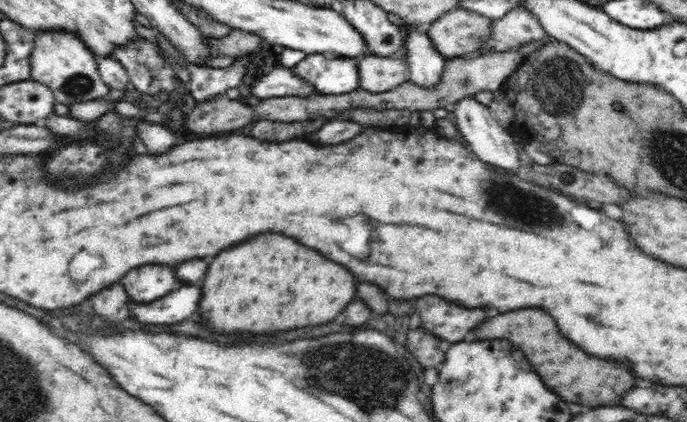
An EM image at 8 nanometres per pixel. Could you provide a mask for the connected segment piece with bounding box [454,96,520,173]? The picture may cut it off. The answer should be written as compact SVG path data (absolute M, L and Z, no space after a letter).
M466 96L456 102L454 109L456 116L456 126L464 140L468 142L469 149L491 168L501 168L506 172L516 173L520 158L518 149L512 140L513 133L510 130L503 129L498 124L496 117L492 116L488 106L478 103L474 96Z

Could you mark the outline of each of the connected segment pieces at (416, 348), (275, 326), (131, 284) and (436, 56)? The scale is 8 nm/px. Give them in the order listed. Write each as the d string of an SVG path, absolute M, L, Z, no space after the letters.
M420 325L416 329L409 329L405 346L409 354L420 363L423 371L430 367L438 368L442 364L447 343L421 328Z
M262 234L220 252L212 260L202 282L202 300L198 312L202 322L218 334L272 334L302 326L328 324L356 299L354 286L354 278L346 268L320 256L316 250L310 250L280 234Z
M140 266L128 272L120 284L134 303L149 303L176 288L176 276L168 266Z
M410 25L403 30L403 55L408 63L410 82L424 89L436 89L444 72L446 58L434 48L426 32L420 32Z

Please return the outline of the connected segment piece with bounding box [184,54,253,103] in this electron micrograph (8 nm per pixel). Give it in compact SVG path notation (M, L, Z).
M248 54L242 55L228 68L193 66L184 61L190 75L191 103L225 95L229 89L235 92L252 60Z

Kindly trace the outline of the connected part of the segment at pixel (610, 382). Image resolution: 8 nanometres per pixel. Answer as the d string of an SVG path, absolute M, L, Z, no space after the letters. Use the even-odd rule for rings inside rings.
M524 308L524 310L498 314L486 322L482 322L474 330L474 336L478 340L486 340L486 338L508 340L516 348L522 348L520 352L524 352L526 360L536 370L536 374L544 380L544 384L568 402L576 402L576 404L584 404L584 406L614 405L614 402L618 402L626 390L634 388L634 384L636 384L636 378L626 368L626 364L608 362L608 360L600 360L600 358L592 358L592 356L584 354L580 348L576 348L564 336L560 336L554 320L542 310ZM602 386L608 386L608 388L602 388Z

